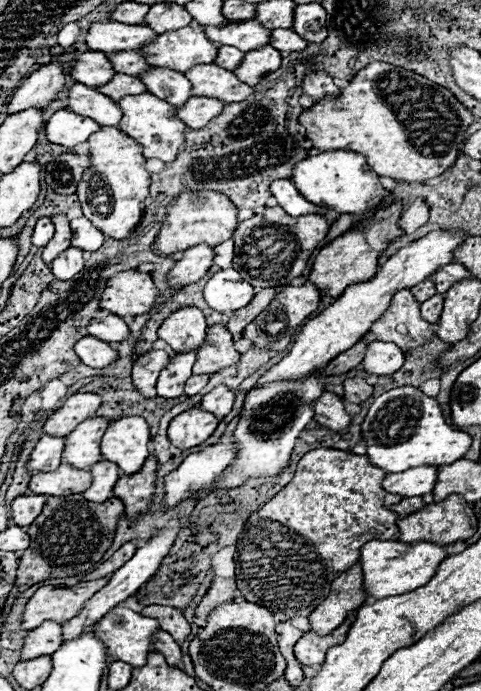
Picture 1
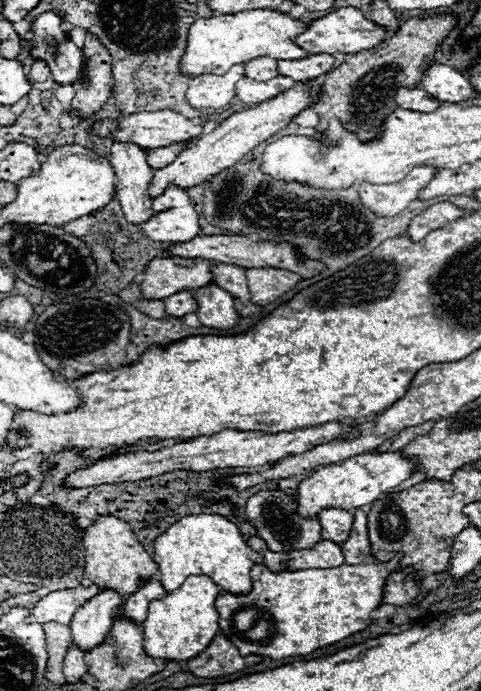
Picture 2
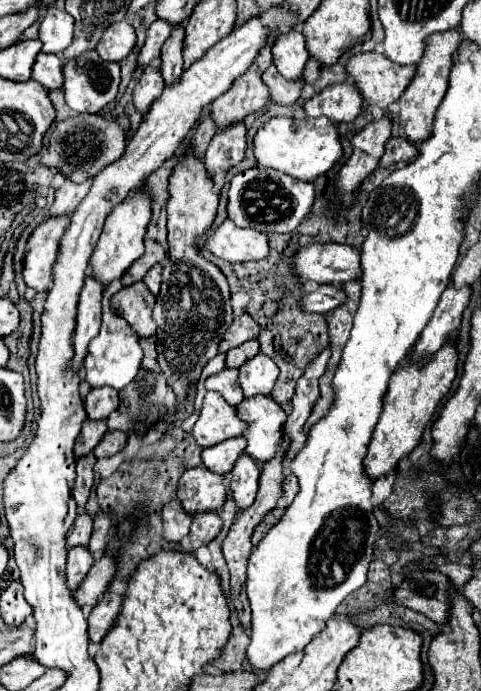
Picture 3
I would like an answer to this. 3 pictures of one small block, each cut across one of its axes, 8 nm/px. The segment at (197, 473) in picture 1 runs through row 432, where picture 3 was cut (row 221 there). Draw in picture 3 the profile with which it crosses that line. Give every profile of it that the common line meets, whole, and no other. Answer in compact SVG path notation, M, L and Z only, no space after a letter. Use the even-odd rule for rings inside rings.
M224 220L216 230L212 230L204 248L228 262L250 262L268 256L268 238L258 230L246 230L236 226L232 220Z

